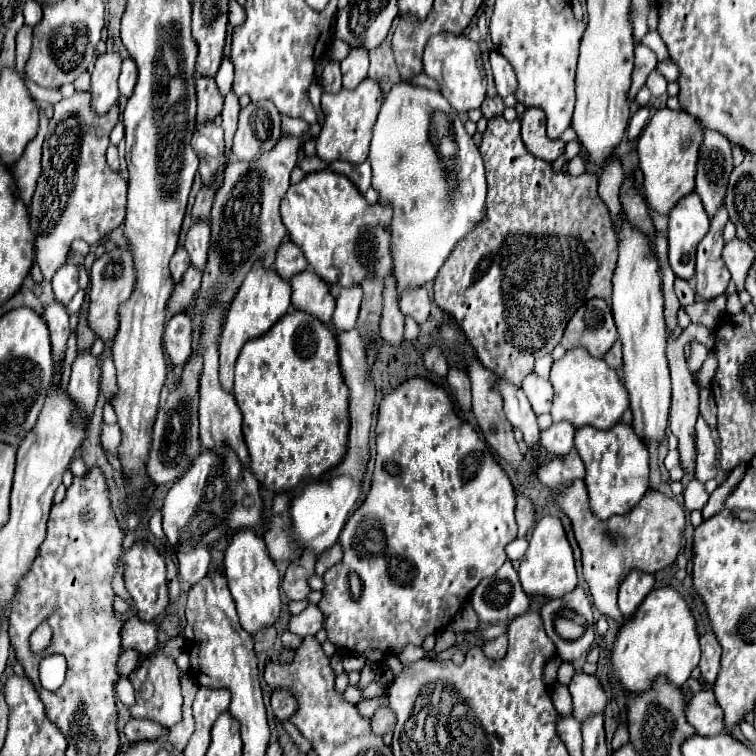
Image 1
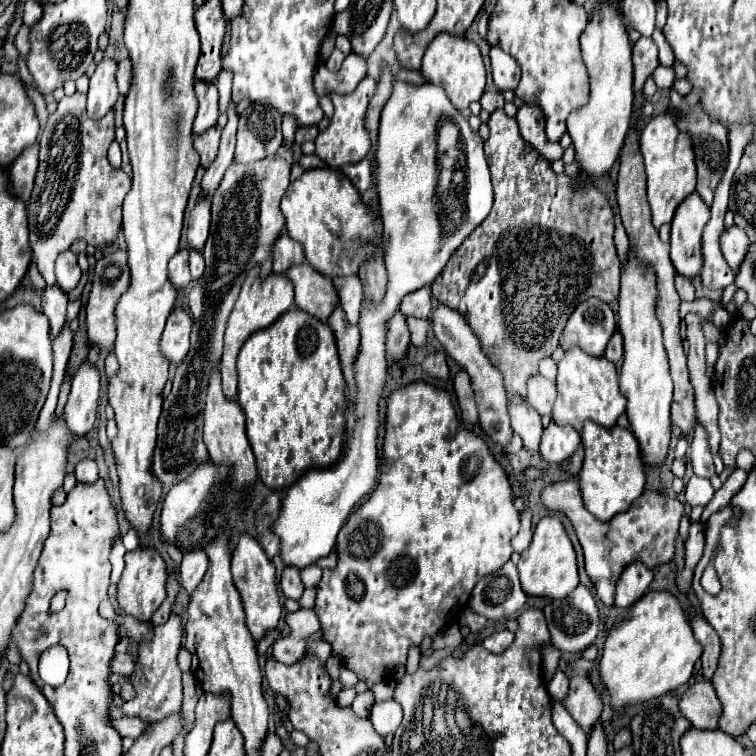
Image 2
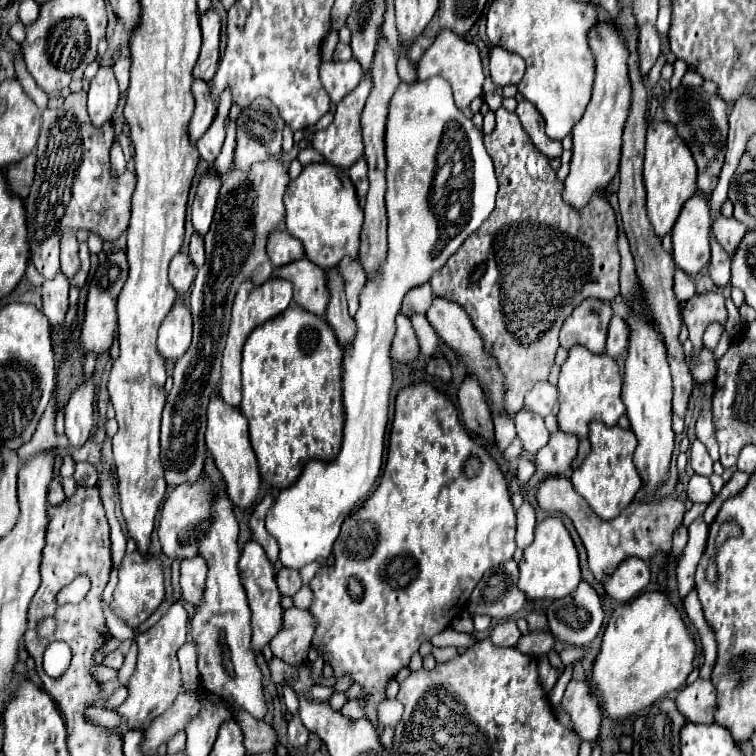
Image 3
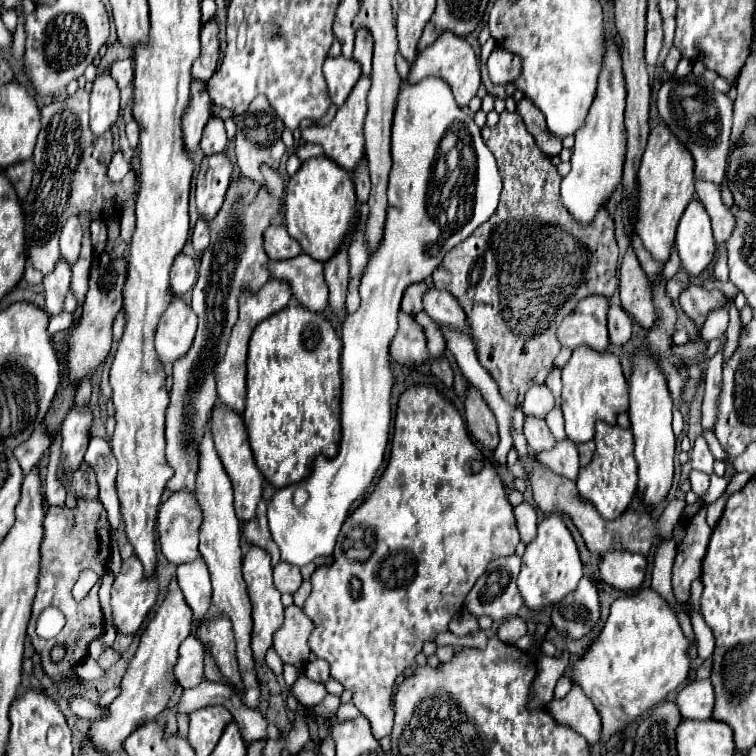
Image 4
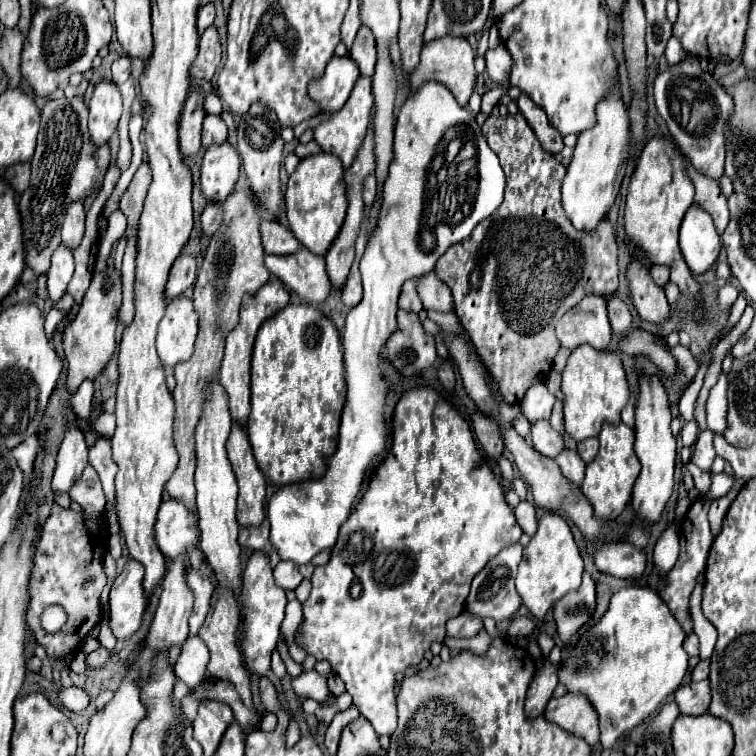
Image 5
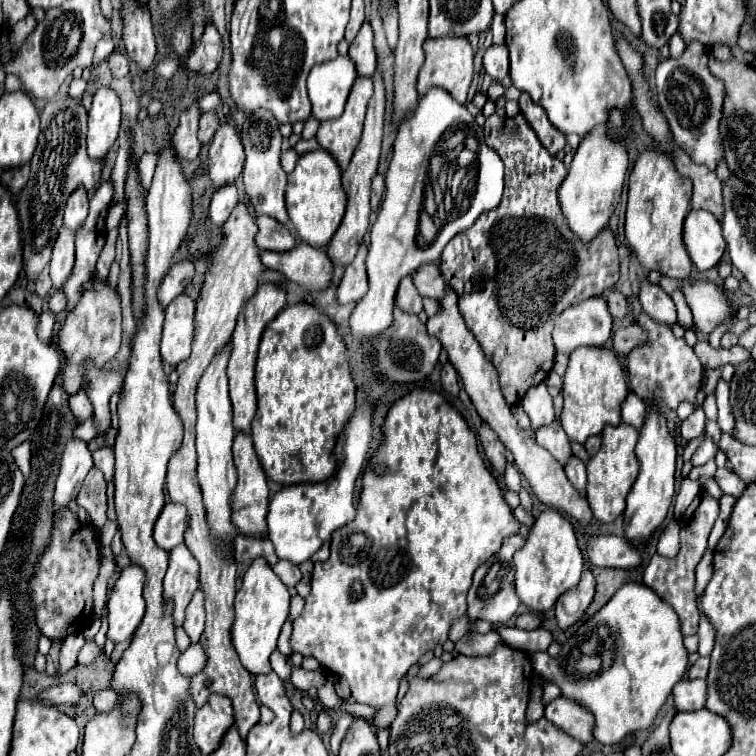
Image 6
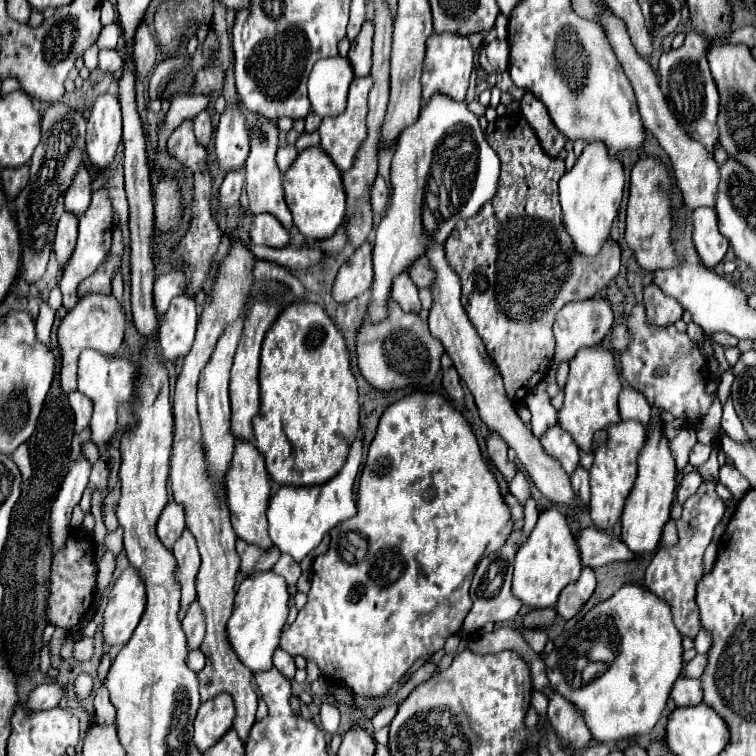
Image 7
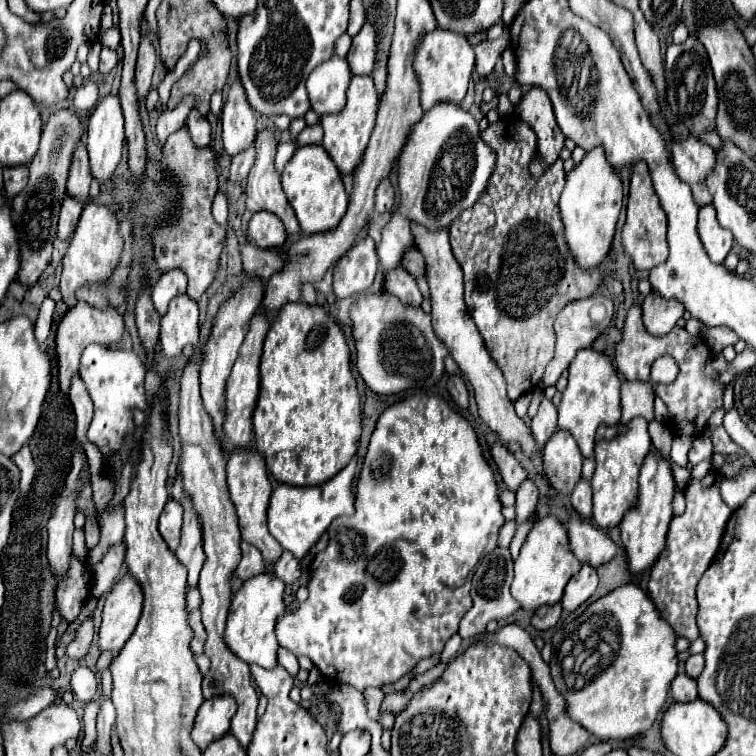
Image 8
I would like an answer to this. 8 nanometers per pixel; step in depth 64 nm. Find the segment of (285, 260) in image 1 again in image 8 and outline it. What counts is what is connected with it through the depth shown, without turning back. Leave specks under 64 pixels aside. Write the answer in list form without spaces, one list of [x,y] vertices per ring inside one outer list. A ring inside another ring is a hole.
[[[256,212],[250,218],[248,236],[260,248],[280,248],[286,242],[286,230],[280,220],[270,212]]]

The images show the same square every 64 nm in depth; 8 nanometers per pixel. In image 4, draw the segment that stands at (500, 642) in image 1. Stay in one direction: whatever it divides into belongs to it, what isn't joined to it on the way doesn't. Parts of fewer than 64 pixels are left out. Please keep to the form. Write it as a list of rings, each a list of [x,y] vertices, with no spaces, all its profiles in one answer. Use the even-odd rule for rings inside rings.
[[[508,618],[498,628],[498,640],[504,644],[516,644],[526,634],[526,622],[522,618]]]

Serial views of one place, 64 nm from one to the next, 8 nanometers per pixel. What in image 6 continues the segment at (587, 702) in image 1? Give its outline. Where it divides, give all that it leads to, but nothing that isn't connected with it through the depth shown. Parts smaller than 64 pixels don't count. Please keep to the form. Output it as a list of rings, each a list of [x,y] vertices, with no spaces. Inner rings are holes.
[[[560,696],[546,704],[546,714],[544,714],[552,724],[580,740],[582,744],[588,744],[594,740],[594,718],[588,708],[582,704],[576,704],[568,700],[566,696]]]

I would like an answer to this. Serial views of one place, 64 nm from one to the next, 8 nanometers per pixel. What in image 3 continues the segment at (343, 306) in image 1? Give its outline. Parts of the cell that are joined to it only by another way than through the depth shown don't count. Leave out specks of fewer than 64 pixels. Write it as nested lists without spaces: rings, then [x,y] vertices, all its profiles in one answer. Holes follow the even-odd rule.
[[[344,260],[344,268],[342,268],[342,280],[344,280],[344,290],[346,290],[346,300],[348,300],[348,310],[350,316],[354,316],[358,312],[358,298],[360,292],[366,284],[366,276],[364,270],[360,268],[358,260]]]

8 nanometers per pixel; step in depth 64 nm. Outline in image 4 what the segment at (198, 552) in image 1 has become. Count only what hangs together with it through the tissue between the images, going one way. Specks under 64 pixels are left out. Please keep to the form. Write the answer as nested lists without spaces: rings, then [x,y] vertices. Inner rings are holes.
[[[202,558],[184,562],[178,566],[176,578],[178,578],[180,590],[182,590],[188,606],[194,612],[194,622],[198,622],[204,616],[204,612],[208,612],[210,594],[212,594],[208,566],[204,564]]]

